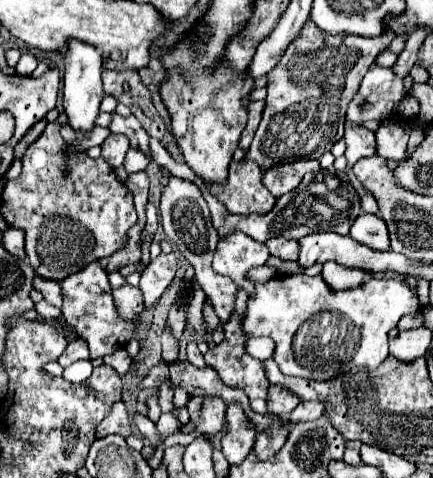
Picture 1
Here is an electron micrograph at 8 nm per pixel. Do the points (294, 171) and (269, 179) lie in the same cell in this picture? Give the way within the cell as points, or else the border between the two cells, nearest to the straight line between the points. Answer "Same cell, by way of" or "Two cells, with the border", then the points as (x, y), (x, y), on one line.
Same cell, by way of (281, 173)

